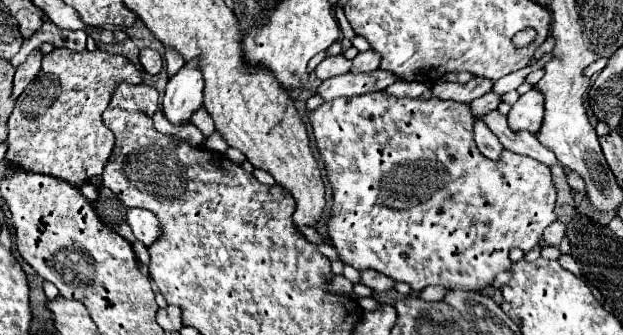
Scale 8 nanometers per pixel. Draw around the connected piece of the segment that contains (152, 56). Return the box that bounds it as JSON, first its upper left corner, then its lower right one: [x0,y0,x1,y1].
[138,49,162,75]

